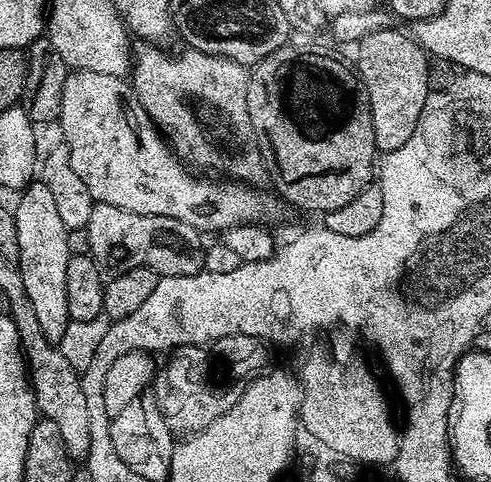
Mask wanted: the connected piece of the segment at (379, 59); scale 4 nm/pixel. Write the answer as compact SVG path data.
M385 25L380 31L369 33L359 40L357 50L357 74L363 84L363 91L367 94L367 104L373 117L375 150L386 153L401 149L401 145L413 137L421 109L425 109L427 96L432 92L427 72L429 56L408 32L406 35L403 31L394 31L391 25Z

